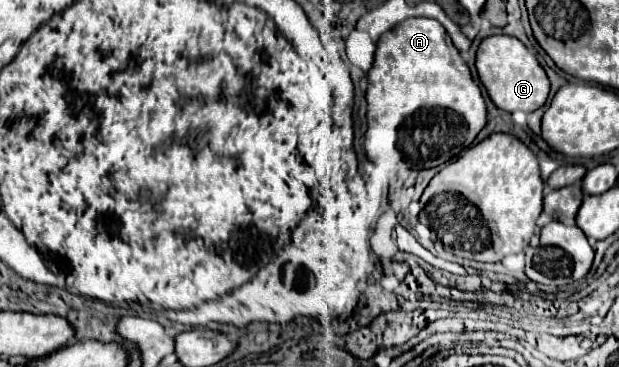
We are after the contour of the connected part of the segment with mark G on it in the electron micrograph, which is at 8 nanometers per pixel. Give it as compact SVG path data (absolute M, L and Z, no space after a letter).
M497 34L483 38L477 48L475 66L489 98L497 108L505 112L515 112L515 110L533 112L541 108L549 96L549 78L545 70L539 66L537 58L525 48L525 44L519 42L515 36Z

